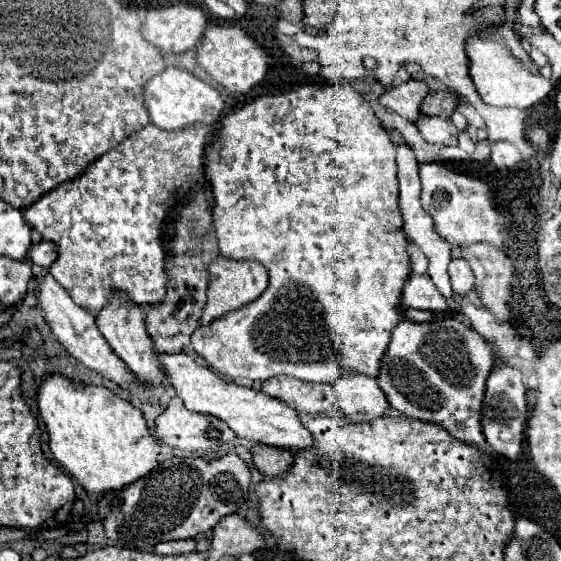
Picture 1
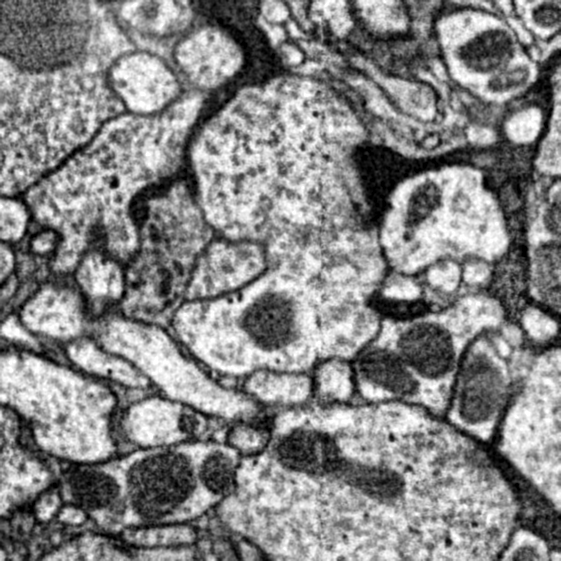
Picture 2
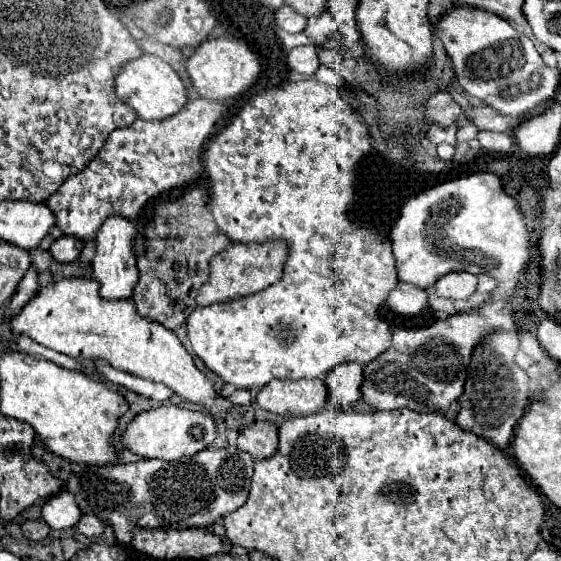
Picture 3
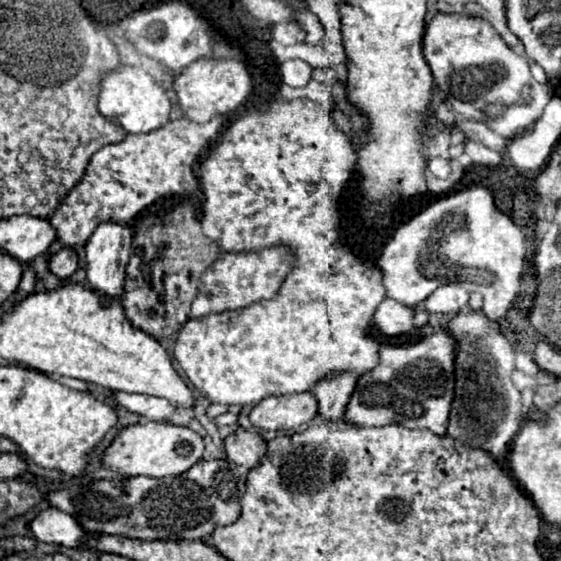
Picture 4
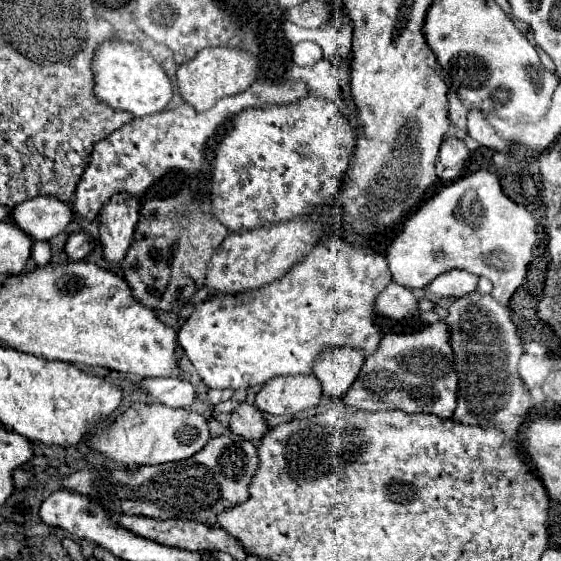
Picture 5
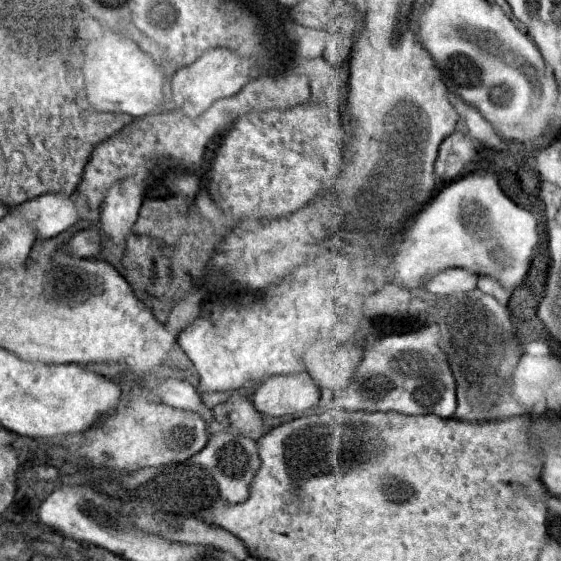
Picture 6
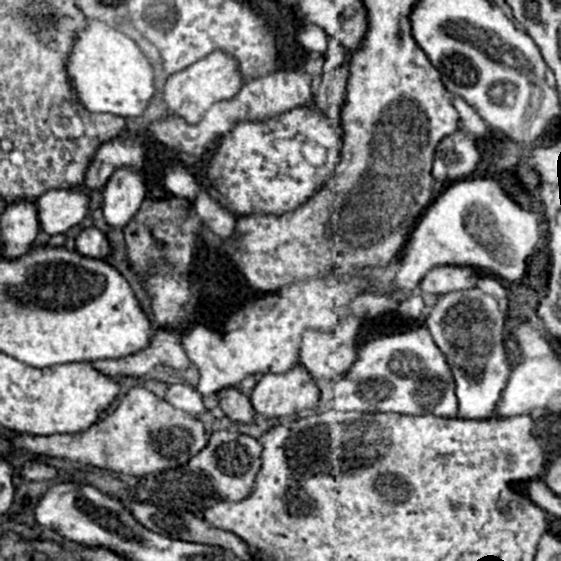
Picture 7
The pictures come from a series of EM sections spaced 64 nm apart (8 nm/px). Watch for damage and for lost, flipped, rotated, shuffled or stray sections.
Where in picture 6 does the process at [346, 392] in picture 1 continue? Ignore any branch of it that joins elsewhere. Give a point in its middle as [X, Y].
[331, 365]

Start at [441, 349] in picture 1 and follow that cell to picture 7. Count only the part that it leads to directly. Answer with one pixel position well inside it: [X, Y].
[405, 373]

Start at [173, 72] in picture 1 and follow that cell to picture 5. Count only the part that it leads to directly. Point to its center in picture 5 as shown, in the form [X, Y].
[127, 77]

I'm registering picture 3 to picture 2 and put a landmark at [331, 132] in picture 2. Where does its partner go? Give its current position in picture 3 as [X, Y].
[346, 140]

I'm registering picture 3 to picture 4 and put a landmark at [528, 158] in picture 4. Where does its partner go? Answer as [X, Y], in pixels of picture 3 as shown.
[536, 143]

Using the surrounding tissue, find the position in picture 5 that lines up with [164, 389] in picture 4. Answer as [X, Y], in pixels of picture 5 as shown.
[172, 373]

